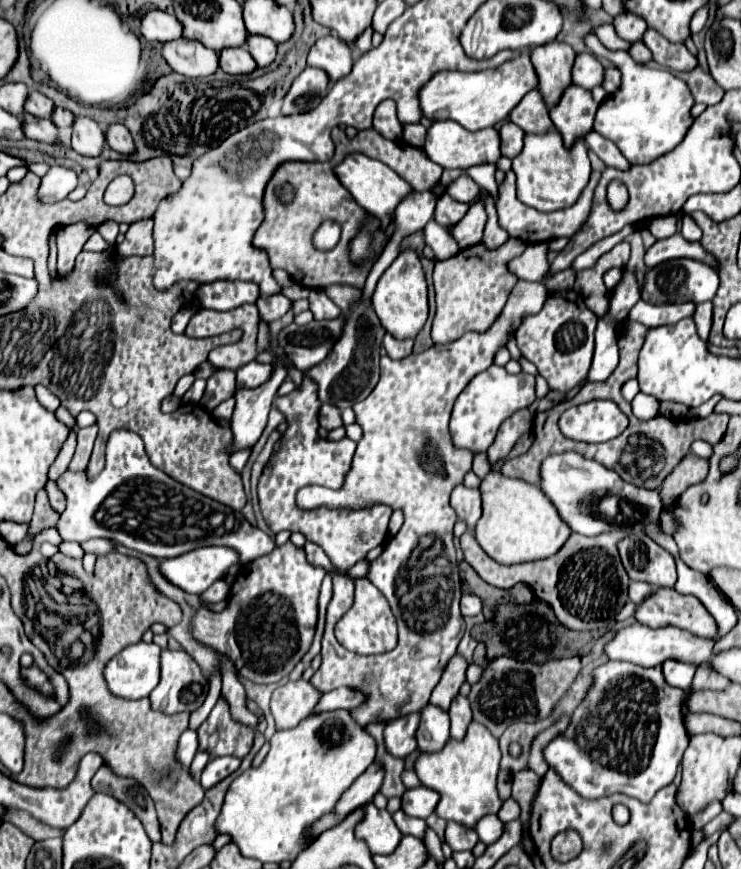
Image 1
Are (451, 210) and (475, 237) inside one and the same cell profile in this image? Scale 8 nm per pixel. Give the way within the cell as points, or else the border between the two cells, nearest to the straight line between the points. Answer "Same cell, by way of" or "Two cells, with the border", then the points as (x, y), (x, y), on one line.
Two cells, with the border (449, 229), (453, 228), (466, 216), (470, 205)

